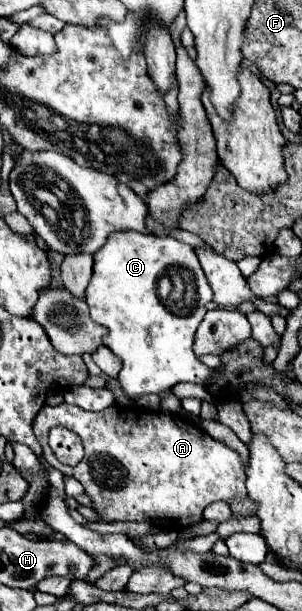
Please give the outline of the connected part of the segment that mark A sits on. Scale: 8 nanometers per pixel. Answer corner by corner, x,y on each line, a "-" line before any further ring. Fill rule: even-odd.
59,404
59,406
43,406
39,410
39,414
33,420
33,432
43,448
43,458
47,460
47,464
57,468
65,476
77,478
83,484
85,494
91,498
91,508
103,522
131,520
131,522
151,522
155,526
165,526
169,522
175,524
177,528
187,528
195,522
201,522
205,506
217,500
225,500
231,506
231,510
239,516
253,516
255,504
249,500
245,490
245,472
239,462
239,454
229,446
225,446
223,442
211,438
197,424
181,416
165,412
149,412
141,408
121,410
121,406
117,404
111,404
101,412
87,412
79,406
-
53,426
69,428
83,440
85,456
81,464
65,466
53,456
47,444
49,430

